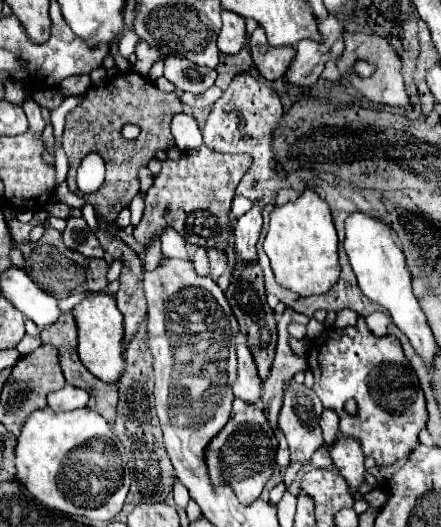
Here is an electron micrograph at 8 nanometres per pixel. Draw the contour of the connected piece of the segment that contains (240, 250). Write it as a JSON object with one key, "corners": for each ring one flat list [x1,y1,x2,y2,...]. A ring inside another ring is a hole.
{"corners":[[254,204,244,216,238,218,234,226,234,244,238,260,256,260,256,242,262,230,262,212]]}

